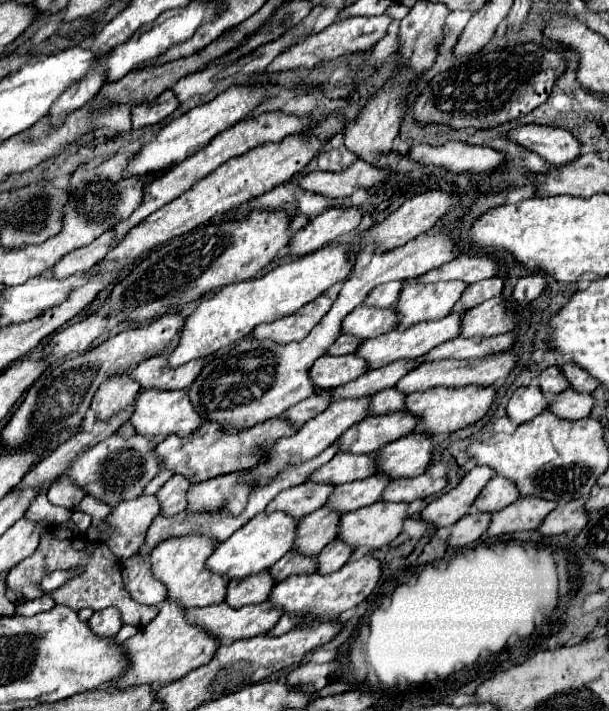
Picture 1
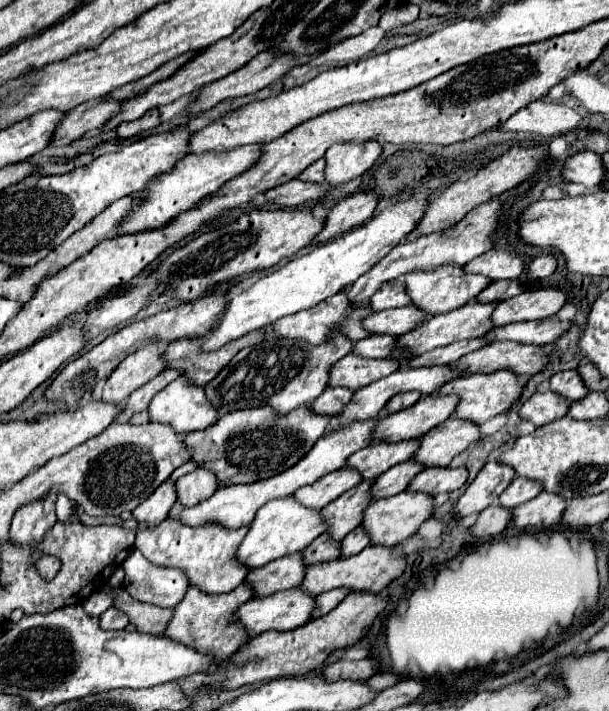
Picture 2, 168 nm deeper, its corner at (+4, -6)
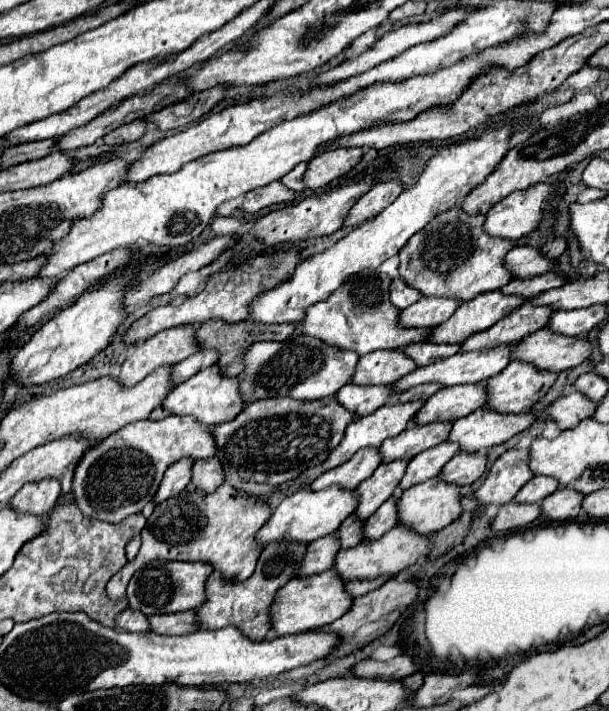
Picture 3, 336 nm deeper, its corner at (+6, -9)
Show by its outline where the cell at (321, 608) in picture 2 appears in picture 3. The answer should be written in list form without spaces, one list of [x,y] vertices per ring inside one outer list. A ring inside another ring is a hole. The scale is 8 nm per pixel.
[[[384,574],[382,578],[374,578],[374,580],[358,580],[358,582],[348,582],[348,584],[346,584],[346,590],[348,590],[354,598],[358,598],[358,596],[362,596],[362,594],[370,592],[370,590],[380,588],[386,580],[390,580],[390,576],[388,576],[388,574]]]

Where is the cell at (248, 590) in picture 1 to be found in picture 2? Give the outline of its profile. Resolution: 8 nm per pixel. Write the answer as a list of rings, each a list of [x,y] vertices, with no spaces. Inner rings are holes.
[[[300,553],[286,555],[284,559],[276,559],[260,569],[250,569],[244,585],[252,591],[252,597],[264,599],[266,595],[274,595],[284,589],[296,587],[304,577],[304,563],[300,563]]]

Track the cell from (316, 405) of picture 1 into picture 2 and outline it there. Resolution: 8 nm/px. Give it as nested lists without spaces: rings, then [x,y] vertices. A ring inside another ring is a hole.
[[[326,387],[326,391],[318,399],[314,399],[308,407],[310,407],[310,411],[314,411],[318,415],[336,415],[350,401],[350,397],[352,397],[350,389]]]

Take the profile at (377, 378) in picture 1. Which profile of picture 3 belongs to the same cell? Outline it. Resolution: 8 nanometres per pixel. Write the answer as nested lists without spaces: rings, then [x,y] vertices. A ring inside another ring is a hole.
[[[526,300],[518,310],[496,322],[492,328],[476,332],[470,338],[466,338],[462,344],[462,352],[520,342],[536,330],[542,330],[550,322],[552,314],[554,310],[550,306],[536,306],[530,300]]]

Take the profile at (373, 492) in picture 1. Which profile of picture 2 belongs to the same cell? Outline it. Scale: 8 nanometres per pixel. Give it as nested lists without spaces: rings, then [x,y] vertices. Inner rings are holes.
[[[404,461],[396,467],[390,467],[380,477],[376,477],[376,481],[370,487],[370,497],[376,501],[376,499],[384,499],[384,497],[392,497],[392,495],[402,493],[406,489],[406,485],[410,483],[410,479],[420,469],[422,467],[416,467],[416,463],[412,463],[412,461]]]

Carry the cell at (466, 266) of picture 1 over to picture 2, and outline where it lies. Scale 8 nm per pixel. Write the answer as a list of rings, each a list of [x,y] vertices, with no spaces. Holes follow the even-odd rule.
[[[486,251],[480,257],[472,259],[470,263],[466,263],[462,269],[466,273],[474,273],[474,275],[484,275],[492,281],[498,279],[516,279],[522,273],[522,259],[506,253],[506,251]]]

